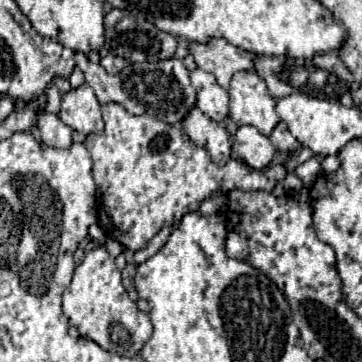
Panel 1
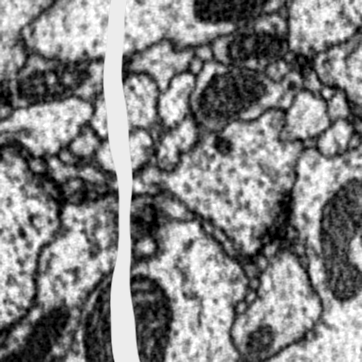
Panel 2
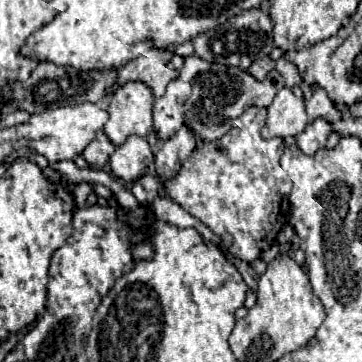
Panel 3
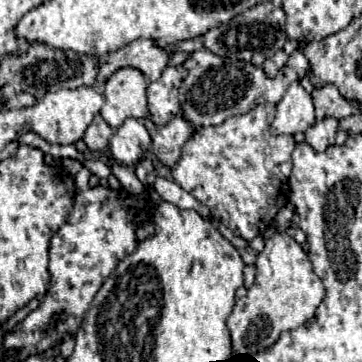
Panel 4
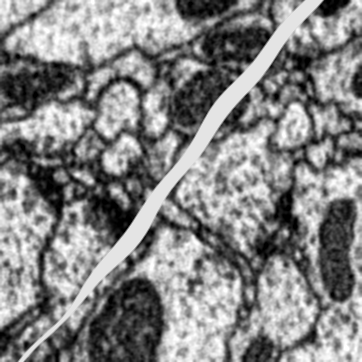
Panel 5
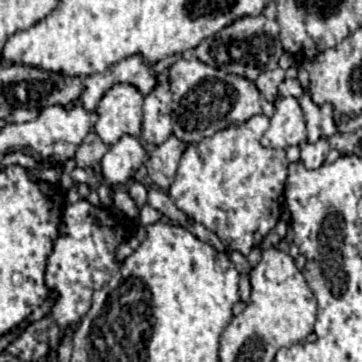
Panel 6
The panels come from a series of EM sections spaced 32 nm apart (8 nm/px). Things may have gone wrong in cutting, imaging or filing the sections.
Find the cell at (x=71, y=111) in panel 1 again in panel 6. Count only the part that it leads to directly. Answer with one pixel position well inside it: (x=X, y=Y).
(x=288, y=127)

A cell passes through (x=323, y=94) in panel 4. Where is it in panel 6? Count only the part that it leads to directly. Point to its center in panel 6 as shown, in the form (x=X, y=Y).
(x=320, y=125)

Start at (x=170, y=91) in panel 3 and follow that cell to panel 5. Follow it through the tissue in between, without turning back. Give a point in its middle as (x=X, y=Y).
(x=156, y=119)

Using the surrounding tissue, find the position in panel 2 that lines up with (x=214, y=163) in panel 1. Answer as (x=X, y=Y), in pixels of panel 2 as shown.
(x=170, y=167)

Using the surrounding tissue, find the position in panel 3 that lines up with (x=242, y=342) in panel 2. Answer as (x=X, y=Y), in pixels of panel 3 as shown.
(x=241, y=347)

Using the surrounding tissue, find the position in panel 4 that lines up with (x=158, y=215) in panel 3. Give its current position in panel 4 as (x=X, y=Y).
(x=160, y=195)

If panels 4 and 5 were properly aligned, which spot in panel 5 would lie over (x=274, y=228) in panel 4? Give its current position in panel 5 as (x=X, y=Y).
(x=273, y=247)

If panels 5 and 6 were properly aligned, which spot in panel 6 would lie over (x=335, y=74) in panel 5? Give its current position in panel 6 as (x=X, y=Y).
(x=331, y=71)

